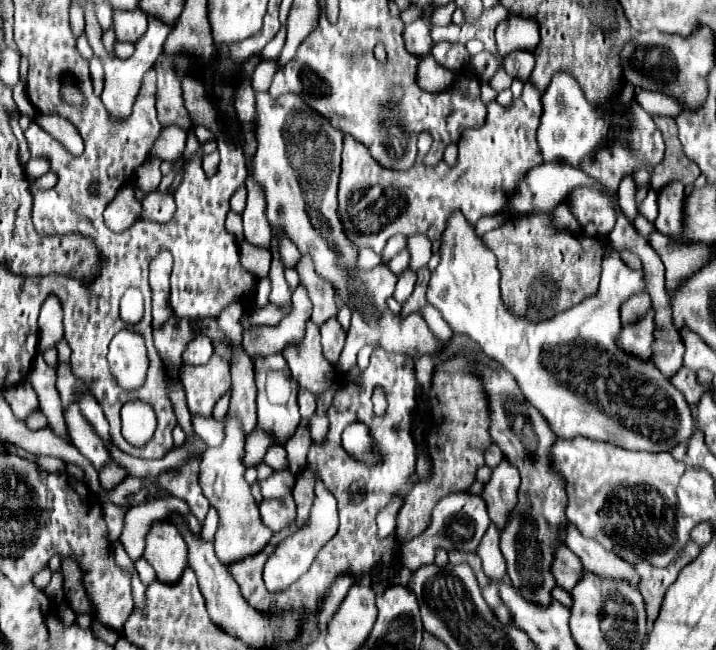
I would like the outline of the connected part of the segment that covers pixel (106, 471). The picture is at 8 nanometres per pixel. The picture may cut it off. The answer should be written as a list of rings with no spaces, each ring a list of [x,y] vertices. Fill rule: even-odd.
[[[112,459],[112,463],[108,463],[108,467],[100,469],[100,485],[104,489],[110,489],[110,487],[118,485],[126,475],[128,475],[128,469]]]

